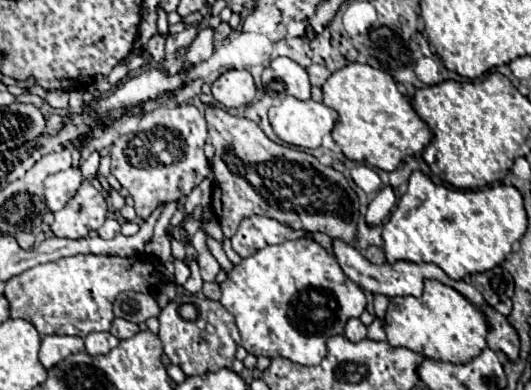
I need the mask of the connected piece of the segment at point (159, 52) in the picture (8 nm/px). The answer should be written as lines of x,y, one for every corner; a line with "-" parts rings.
154,35
148,43
146,43
146,51
152,55
152,61
156,63
164,63
164,37

